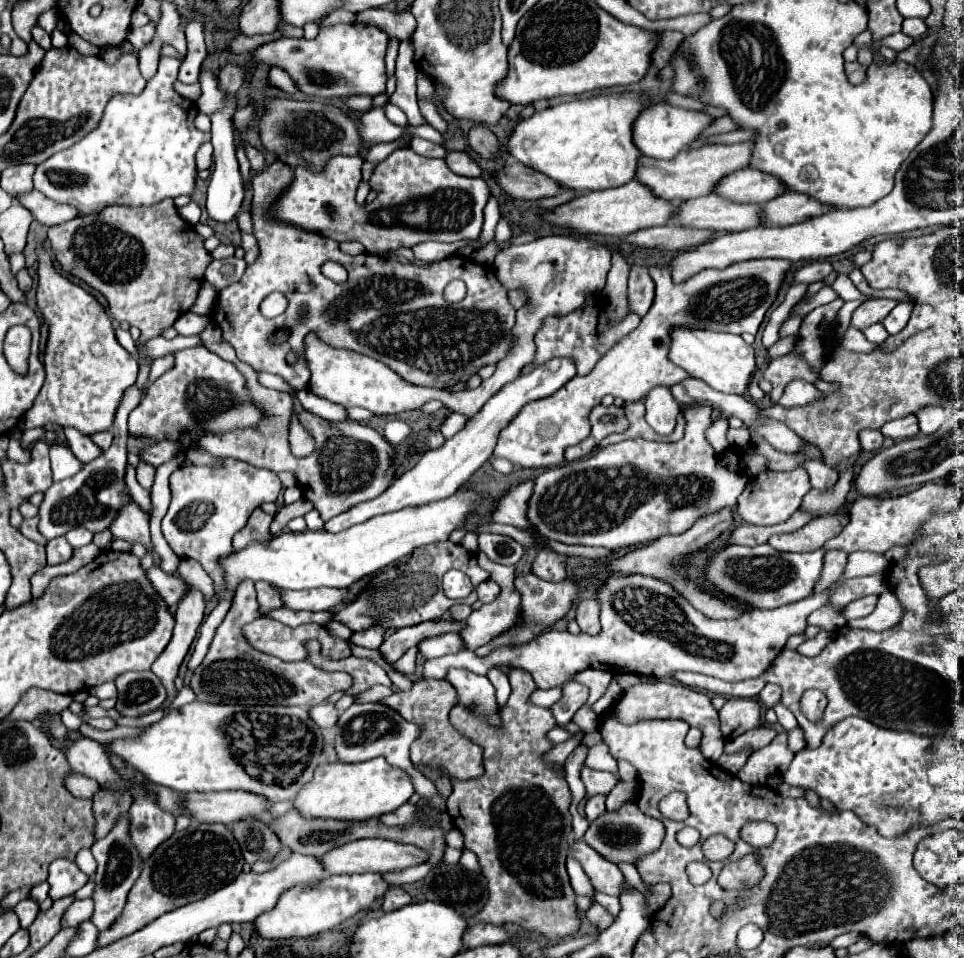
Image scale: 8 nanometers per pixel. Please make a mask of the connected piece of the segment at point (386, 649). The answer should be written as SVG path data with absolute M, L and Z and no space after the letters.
M426 621L426 623L418 623L418 625L396 629L394 633L390 633L384 639L384 643L378 647L378 651L380 651L380 655L386 663L394 663L404 655L404 651L418 645L420 641L430 639L430 637L438 637L438 635L444 635L444 633L460 633L462 629L464 629L464 621Z

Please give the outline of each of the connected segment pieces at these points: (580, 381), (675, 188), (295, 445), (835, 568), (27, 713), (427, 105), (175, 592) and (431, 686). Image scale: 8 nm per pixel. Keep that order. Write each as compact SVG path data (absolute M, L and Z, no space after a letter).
M750 259L732 263L726 269L704 269L692 275L688 281L674 283L672 273L664 265L650 265L650 277L656 283L656 297L652 309L642 317L640 325L622 337L596 367L580 377L576 375L560 391L540 401L530 401L520 409L514 421L510 421L498 435L494 449L496 459L508 459L518 467L558 467L562 465L566 447L584 441L590 435L590 409L594 409L602 397L622 397L624 401L638 401L648 395L656 385L674 385L690 375L678 365L668 361L670 331L674 327L728 331L728 333L752 333L756 335L764 313L776 299L778 287L790 261L786 259Z
M748 141L736 145L706 145L698 151L682 151L672 161L656 161L652 157L640 157L636 179L648 185L658 197L666 197L668 201L682 201L710 195L714 187L720 183L720 179L750 165L752 149L754 143Z
M292 415L292 419L290 419L290 451L296 457L304 457L314 451L312 435L306 433L306 429L300 425L296 415Z
M828 551L826 553L824 571L816 585L816 593L822 593L826 587L830 587L834 581L838 581L838 577L842 575L842 571L846 567L846 559L848 559L848 555L844 551Z
M32 687L32 689L20 699L20 703L14 707L14 711L12 711L8 717L34 721L36 715L40 715L42 711L62 713L64 709L70 707L72 701L74 701L72 695L62 695L62 693L54 693L54 691L46 691L46 689Z
M418 98L418 104L426 121L428 121L434 129L438 129L438 131L444 135L444 133L448 131L448 125L446 125L446 121L436 113L436 107L434 107L434 104L427 99L422 98Z
M150 567L146 571L146 575L148 575L148 581L152 581L152 587L160 593L160 597L164 599L164 603L168 607L178 605L178 601L182 599L182 595L188 589L184 585L184 581L180 581L180 579L168 575L168 573L164 573L160 567Z
M418 679L412 683L412 687L408 691L396 691L390 697L380 701L380 703L386 703L390 709L400 711L404 719L418 723L422 727L420 737L412 743L410 757L414 763L432 765L442 775L436 781L436 787L444 797L448 797L452 793L452 785L450 785L450 777L446 777L440 771L440 767L448 769L448 773L458 779L472 779L472 777L480 777L484 773L480 745L468 741L464 735L460 735L460 733L456 733L456 729L452 729L449 713L452 705L456 705L456 701L458 701L456 689L452 689L452 685L446 679Z

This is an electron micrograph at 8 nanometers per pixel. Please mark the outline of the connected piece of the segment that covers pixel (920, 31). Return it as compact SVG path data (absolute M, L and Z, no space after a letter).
M904 19L902 23L902 33L906 33L912 39L920 39L926 33L926 23L924 19Z

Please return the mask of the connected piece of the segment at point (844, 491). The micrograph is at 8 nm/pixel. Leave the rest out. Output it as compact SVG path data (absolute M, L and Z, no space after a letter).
M848 467L844 471L838 473L838 481L832 489L826 489L826 491L818 491L818 489L810 489L802 501L802 507L800 509L806 509L810 513L834 513L846 499L850 487L854 483L854 469Z

